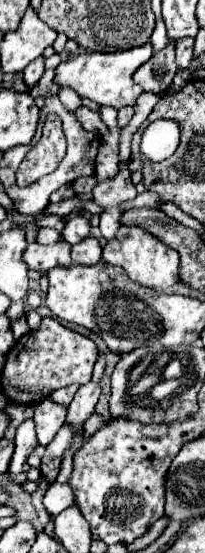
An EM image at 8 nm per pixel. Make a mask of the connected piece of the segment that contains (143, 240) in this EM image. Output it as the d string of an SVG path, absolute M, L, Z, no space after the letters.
M120 225L116 237L104 245L102 259L110 265L122 267L132 281L150 289L168 289L178 283L178 263L180 263L178 253L166 247L160 239L156 239L148 231L142 231L138 227Z

